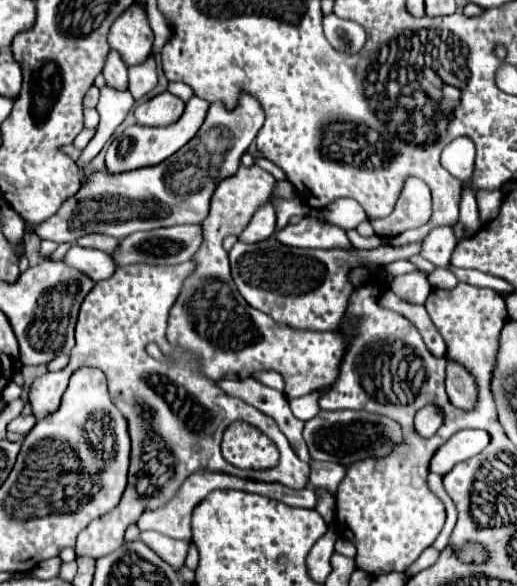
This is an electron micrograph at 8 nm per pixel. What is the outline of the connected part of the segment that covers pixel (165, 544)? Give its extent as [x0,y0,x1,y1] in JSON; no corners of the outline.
[139,532,189,570]

